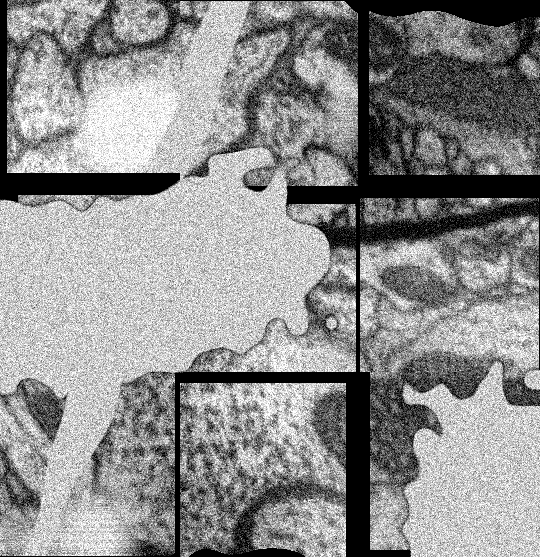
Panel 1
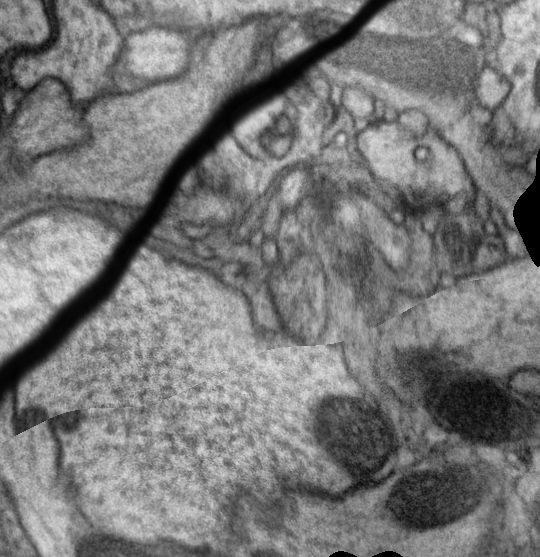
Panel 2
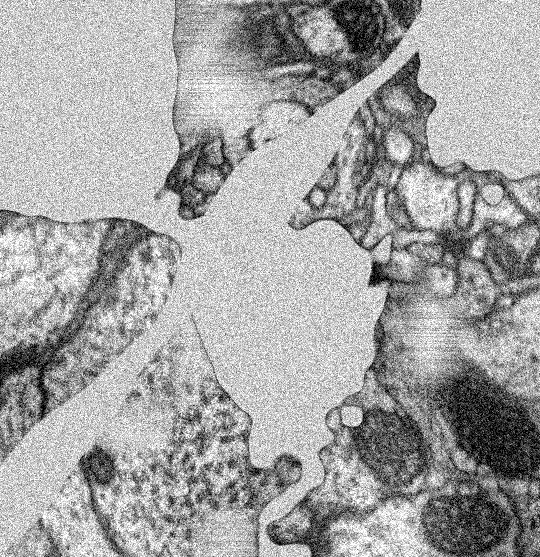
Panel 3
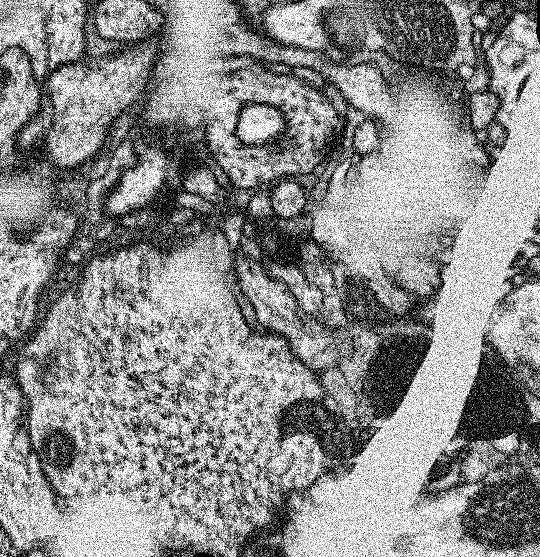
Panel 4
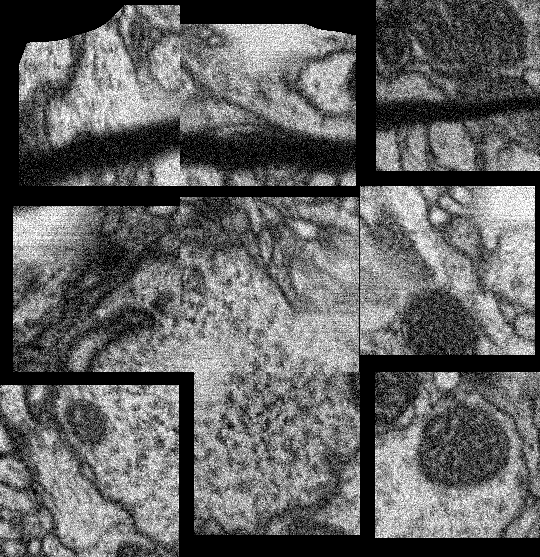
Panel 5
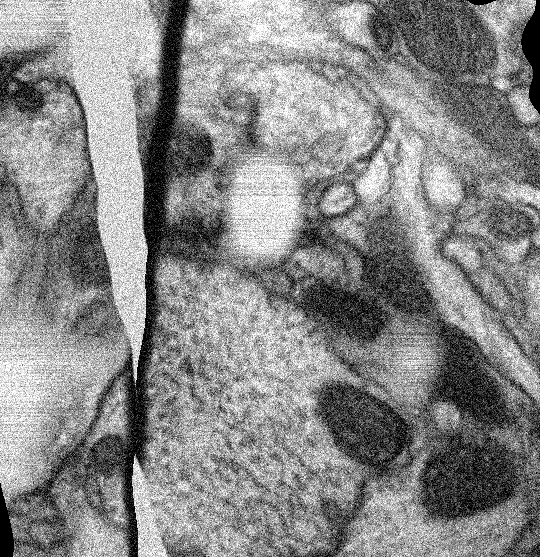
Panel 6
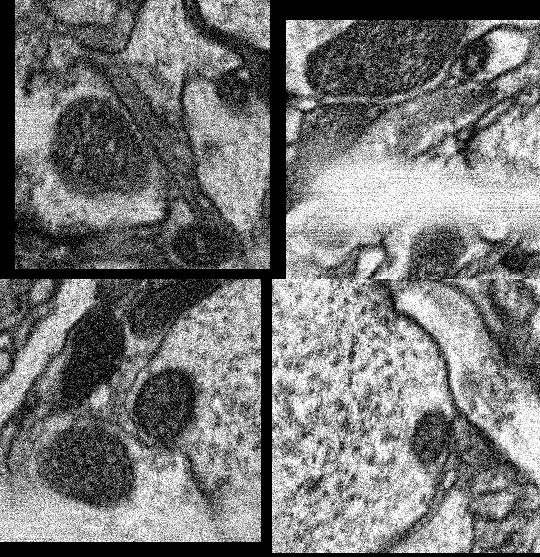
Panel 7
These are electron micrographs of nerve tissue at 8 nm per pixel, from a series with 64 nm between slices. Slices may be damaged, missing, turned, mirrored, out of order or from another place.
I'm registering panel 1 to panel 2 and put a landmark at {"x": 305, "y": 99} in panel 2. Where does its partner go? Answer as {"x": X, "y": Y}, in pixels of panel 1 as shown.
{"x": 379, "y": 159}

